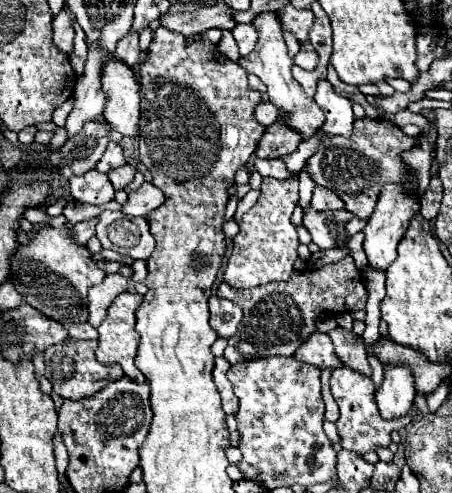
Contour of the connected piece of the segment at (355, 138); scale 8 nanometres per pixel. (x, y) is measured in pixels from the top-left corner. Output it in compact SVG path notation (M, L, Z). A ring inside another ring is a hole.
M362 118L354 122L354 132L348 138L320 136L320 146L306 160L304 170L318 186L336 192L354 216L370 218L382 186L386 182L400 182L404 178L398 154L412 144L416 144L416 138L406 136L388 118Z

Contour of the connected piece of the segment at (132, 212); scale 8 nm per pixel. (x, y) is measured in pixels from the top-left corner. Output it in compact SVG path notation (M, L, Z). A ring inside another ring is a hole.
M144 182L136 192L128 194L128 204L122 206L122 212L128 216L146 216L164 204L164 200L166 196L160 192L160 188L156 188L152 182Z

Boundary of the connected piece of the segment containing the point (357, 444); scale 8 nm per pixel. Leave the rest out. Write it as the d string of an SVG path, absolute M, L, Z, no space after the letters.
M342 366L332 370L332 378L330 378L330 390L332 396L340 408L340 418L336 422L338 432L342 436L342 448L356 452L356 454L364 454L368 450L376 450L378 446L388 446L390 434L394 430L402 430L404 426L408 426L414 418L416 418L416 408L412 408L412 412L406 418L398 418L398 420L382 420L380 412L376 408L376 400L374 400L374 384L368 376L360 376L358 372Z

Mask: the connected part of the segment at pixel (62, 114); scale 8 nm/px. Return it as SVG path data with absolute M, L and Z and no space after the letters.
M66 100L60 108L56 108L56 110L54 110L54 116L52 116L54 124L62 128L62 126L66 124L66 116L70 114L70 110L72 110L72 102L70 102L70 100Z

